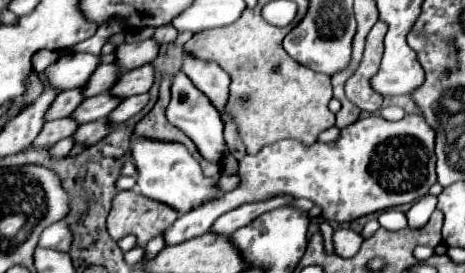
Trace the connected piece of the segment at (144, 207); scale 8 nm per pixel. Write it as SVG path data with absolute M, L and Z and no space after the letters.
M119 191L113 199L113 207L111 207L111 213L107 217L107 229L115 241L119 241L125 235L135 235L137 245L145 247L149 243L149 239L165 233L165 229L175 219L177 219L177 212L168 205L147 197L141 197L141 193L137 193L137 191Z

